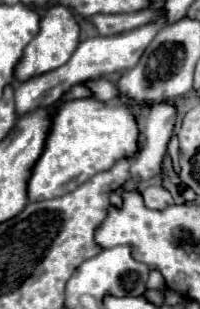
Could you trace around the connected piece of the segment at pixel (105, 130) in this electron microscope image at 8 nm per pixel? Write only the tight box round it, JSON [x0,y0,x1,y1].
[29,97,139,201]

